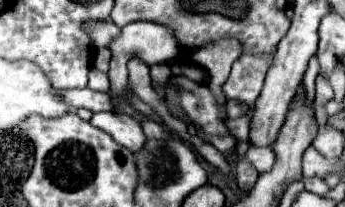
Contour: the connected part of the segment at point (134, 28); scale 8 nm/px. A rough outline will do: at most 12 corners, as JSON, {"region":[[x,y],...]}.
{"region":[[134,21],[110,45],[114,103],[126,101],[130,57],[148,65],[178,55],[174,29]]}

